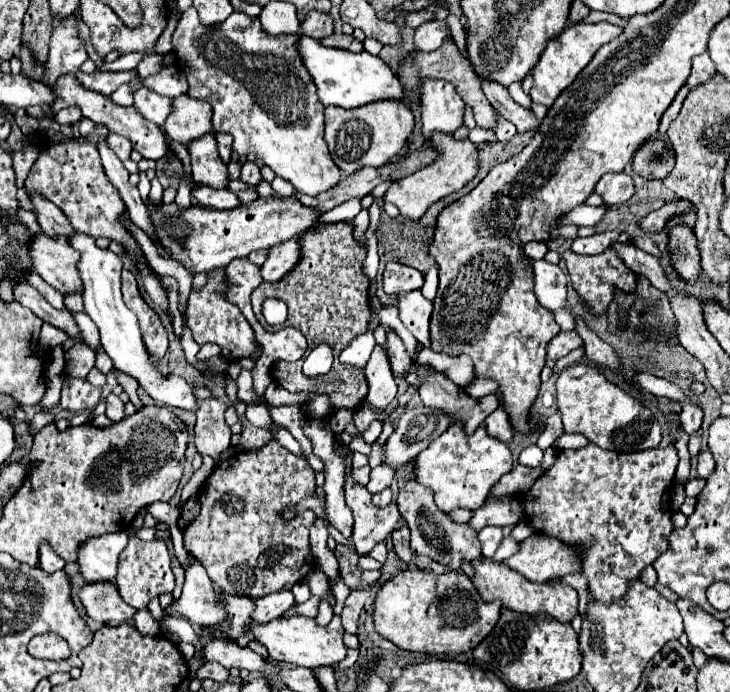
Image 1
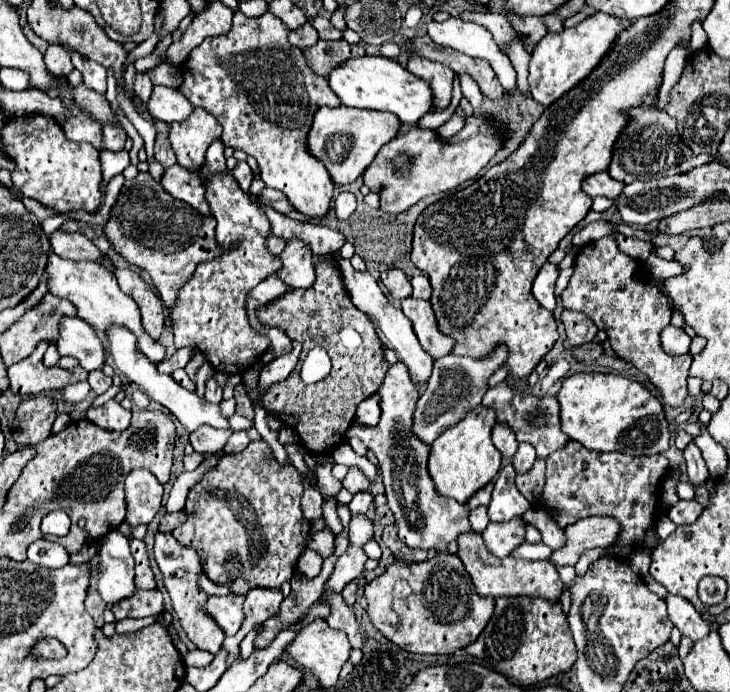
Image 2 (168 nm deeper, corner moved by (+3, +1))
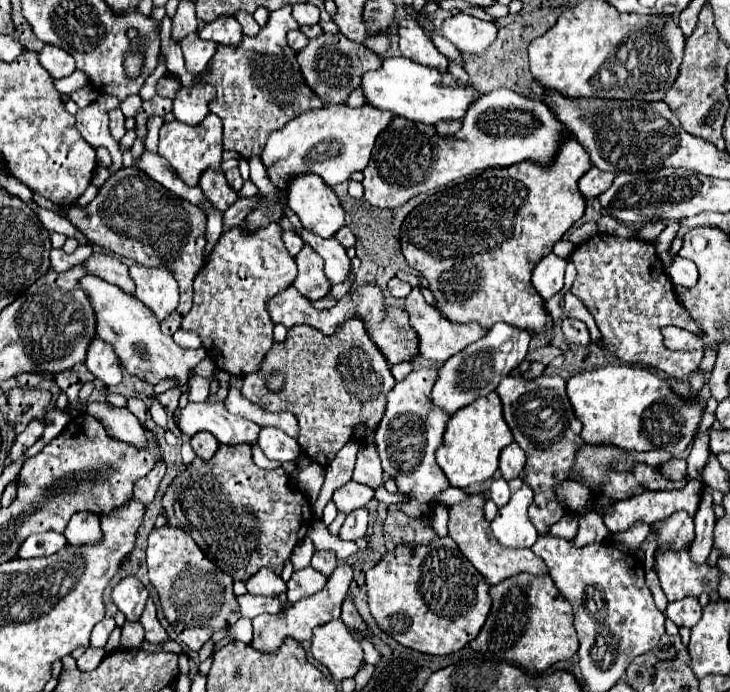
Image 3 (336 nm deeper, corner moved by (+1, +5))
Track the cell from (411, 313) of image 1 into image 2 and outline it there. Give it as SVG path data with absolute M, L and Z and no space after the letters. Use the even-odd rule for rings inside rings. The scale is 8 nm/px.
M408 297L402 301L402 311L404 315L412 321L414 325L414 333L420 341L420 345L434 357L440 359L444 355L448 355L452 351L454 341L446 335L442 335L436 329L436 319L430 307L430 301L424 299L416 299L416 297Z

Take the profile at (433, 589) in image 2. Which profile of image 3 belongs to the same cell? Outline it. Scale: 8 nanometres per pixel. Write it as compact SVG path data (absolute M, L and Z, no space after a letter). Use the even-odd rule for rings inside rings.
M434 537L426 545L398 545L392 553L386 553L372 569L366 571L366 587L370 613L378 627L400 645L428 655L450 655L466 647L478 637L492 605L488 595L490 585L460 553L458 545L450 537Z

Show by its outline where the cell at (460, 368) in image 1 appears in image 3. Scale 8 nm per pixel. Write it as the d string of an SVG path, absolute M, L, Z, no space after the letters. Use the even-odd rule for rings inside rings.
M496 323L482 341L468 345L464 351L456 353L440 367L438 381L432 389L434 405L442 407L446 413L452 415L458 409L470 405L476 397L488 395L490 391L494 391L498 387L498 383L514 367L518 367L522 363L522 359L528 353L528 343L530 343L530 333L526 333L526 329L518 329L508 323Z

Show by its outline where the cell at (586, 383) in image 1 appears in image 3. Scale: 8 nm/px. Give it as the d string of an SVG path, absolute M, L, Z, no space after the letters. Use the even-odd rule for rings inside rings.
M608 365L578 373L568 379L566 393L576 417L582 421L586 443L616 445L628 451L666 449L680 455L694 439L706 401L700 395L682 399L656 373L640 367Z

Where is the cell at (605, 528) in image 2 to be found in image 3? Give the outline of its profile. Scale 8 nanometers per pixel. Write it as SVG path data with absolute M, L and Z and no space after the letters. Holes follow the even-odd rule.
M702 479L688 481L684 489L676 489L676 491L646 491L646 493L642 493L638 497L632 497L630 501L620 501L620 503L612 505L604 513L604 523L606 523L610 533L622 533L622 531L630 529L638 521L652 525L652 523L662 521L662 519L670 517L672 513L678 513L678 511L686 511L690 517L694 517L698 505L700 505L702 493L704 493L704 481Z

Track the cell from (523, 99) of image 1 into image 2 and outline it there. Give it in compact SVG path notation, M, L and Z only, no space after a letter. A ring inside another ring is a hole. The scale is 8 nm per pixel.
M450 17L442 23L430 21L428 35L436 45L450 47L450 49L466 53L470 57L488 59L500 79L500 85L506 91L516 87L516 71L514 71L510 59L500 51L500 47L492 39L492 33L486 31L484 27L462 21L458 17Z

